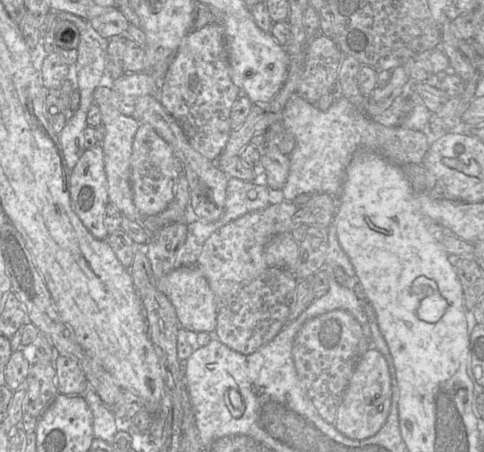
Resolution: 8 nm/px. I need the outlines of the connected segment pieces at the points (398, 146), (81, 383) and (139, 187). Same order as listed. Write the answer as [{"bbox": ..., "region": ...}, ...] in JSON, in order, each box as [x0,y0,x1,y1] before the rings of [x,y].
[{"bbox":[282,94,430,202],"region":[[[294,94],[285,105],[282,122],[285,130],[291,133],[296,141],[294,149],[288,155],[289,173],[282,189],[283,197],[288,202],[292,202],[303,193],[325,193],[338,199],[342,191],[346,167],[359,151],[375,152],[390,162],[403,166],[405,164],[421,164],[430,146],[429,138],[423,131],[407,129],[402,126],[384,126],[367,117],[366,113],[359,111],[344,96],[335,100],[328,110],[320,111],[316,105]]]},{"bbox":[55,354,89,395],"region":[[[55,354],[56,386],[60,394],[83,395],[89,384],[78,362],[67,356]]]},{"bbox":[131,124,182,216],"region":[[[140,124],[133,141],[131,156],[131,186],[133,202],[144,216],[163,211],[174,198],[174,187],[182,173],[180,161],[170,145],[148,124]]]}]

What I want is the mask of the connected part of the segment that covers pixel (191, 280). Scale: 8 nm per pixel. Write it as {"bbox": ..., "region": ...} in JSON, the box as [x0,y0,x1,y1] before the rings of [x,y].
{"bbox":[157,265,217,332],"region":[[[197,265],[175,267],[157,280],[157,286],[176,310],[180,326],[187,331],[214,332],[217,325],[217,299]]]}

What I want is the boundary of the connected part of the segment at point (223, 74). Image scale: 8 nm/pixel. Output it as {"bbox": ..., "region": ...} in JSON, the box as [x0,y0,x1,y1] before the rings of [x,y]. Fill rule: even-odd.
{"bbox":[158,22,241,161],"region":[[[217,22],[186,35],[158,87],[163,107],[180,124],[191,146],[211,161],[216,161],[226,146],[232,131],[231,109],[241,94],[230,75],[224,29]]]}

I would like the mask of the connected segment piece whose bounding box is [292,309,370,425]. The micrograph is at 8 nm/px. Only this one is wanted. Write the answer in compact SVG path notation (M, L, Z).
M340 309L309 319L296 334L292 347L296 372L318 413L329 424L335 425L337 410L354 368L369 347L361 325Z

